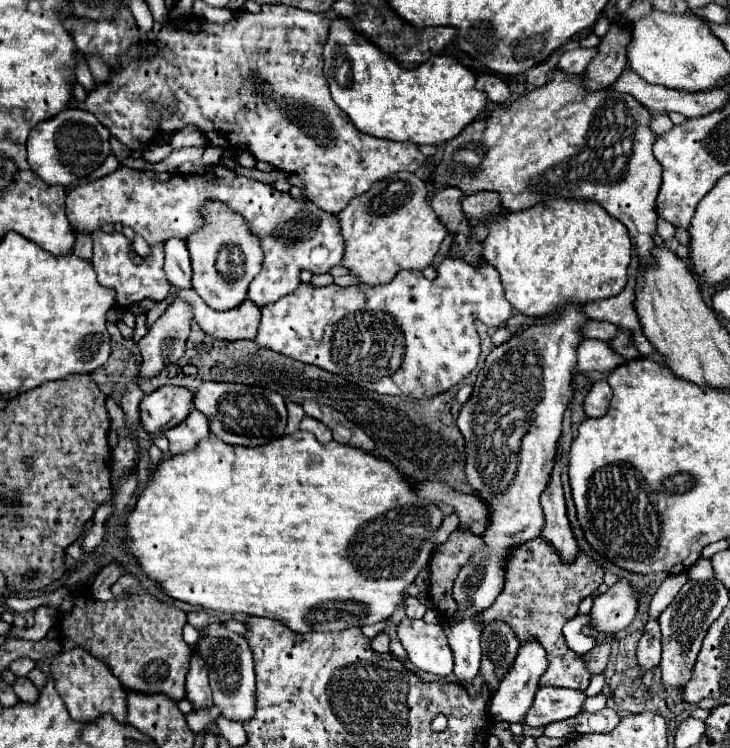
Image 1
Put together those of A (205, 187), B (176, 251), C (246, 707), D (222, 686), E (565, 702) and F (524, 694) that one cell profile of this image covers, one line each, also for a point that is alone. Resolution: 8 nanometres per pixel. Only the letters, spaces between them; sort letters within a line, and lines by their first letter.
A
B
C D
E
F

